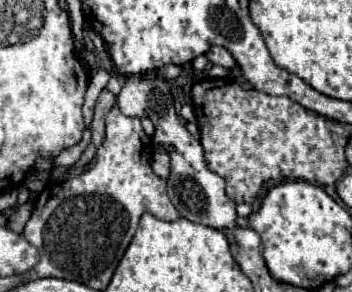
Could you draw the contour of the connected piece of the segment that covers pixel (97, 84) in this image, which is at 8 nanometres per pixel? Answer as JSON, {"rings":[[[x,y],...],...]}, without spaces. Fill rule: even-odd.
{"rings":[[[99,68],[97,73],[91,78],[86,98],[82,106],[83,120],[85,127],[88,127],[94,115],[94,108],[100,92],[106,87],[110,74],[103,68]]]}

